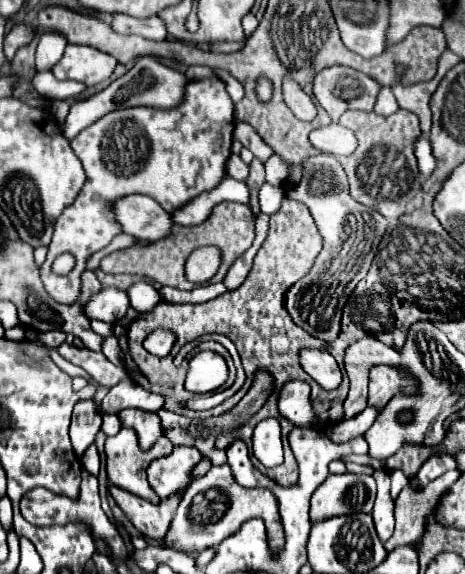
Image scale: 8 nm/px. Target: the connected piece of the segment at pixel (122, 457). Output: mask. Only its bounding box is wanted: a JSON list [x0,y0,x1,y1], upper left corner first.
[106,427,172,505]

